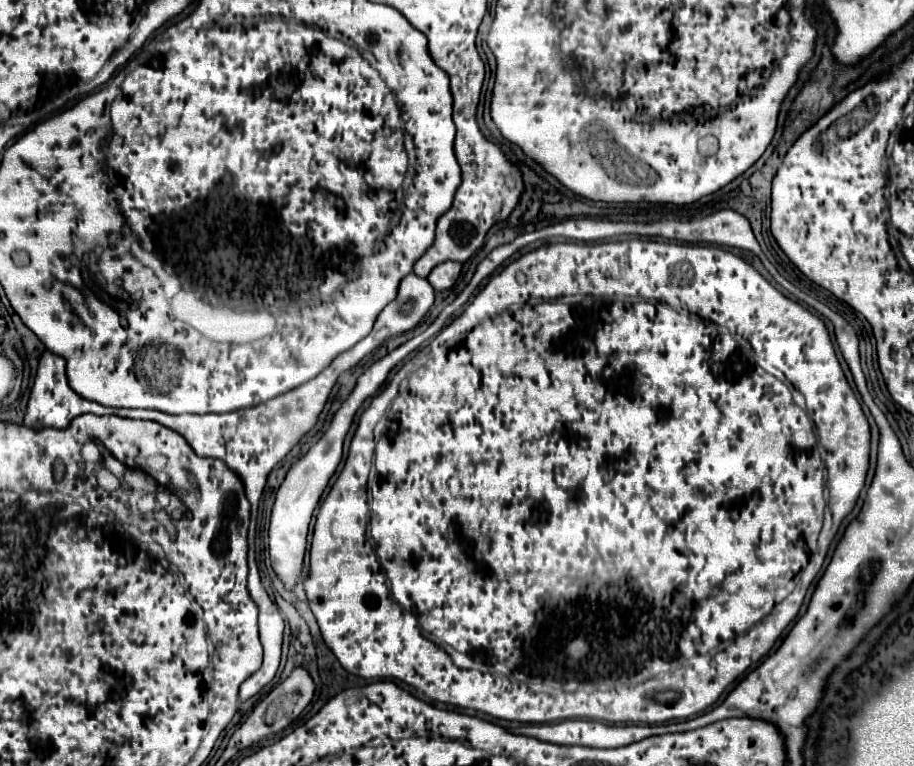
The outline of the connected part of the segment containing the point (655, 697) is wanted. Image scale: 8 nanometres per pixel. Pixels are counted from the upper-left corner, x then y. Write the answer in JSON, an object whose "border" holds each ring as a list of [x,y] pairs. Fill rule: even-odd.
{"border":[[[629,239],[615,243],[553,243],[521,255],[499,275],[493,275],[467,309],[427,347],[421,347],[393,381],[373,397],[361,415],[345,467],[321,503],[309,551],[311,567],[305,579],[305,591],[323,641],[343,669],[357,677],[393,677],[433,701],[481,711],[507,721],[555,723],[565,719],[595,719],[655,725],[687,719],[705,711],[737,677],[769,653],[783,629],[797,617],[803,597],[819,573],[841,521],[853,511],[865,485],[871,427],[841,371],[825,329],[825,323],[817,315],[769,285],[741,257],[718,246]],[[786,377],[805,395],[809,411],[793,403]],[[383,415],[387,415],[387,421],[381,439],[375,443],[373,429]],[[813,421],[819,429],[821,457]],[[373,455],[379,479],[371,495],[379,497],[373,499],[369,517],[365,483]],[[823,465],[827,469],[829,489],[829,517],[825,517],[825,525]],[[397,517],[399,521],[413,521],[413,527],[407,527],[407,523],[395,527],[391,519],[395,521]],[[369,521],[373,547],[365,535]],[[816,536],[819,549],[811,557],[809,543],[805,541]],[[455,653],[463,659],[467,657],[465,667],[455,663]]]}

